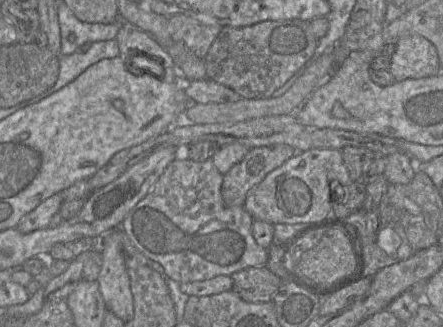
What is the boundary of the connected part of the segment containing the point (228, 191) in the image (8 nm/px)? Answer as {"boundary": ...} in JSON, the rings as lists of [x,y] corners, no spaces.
{"boundary":[[[285,144],[249,149],[245,157],[224,175],[221,195],[225,205],[244,206],[248,193],[296,153],[296,149]]]}

